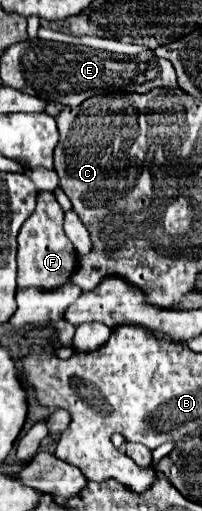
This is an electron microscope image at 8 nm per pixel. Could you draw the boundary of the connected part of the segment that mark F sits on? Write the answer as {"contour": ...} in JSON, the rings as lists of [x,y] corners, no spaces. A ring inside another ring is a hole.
{"contour":[[[39,192],[35,212],[25,220],[19,232],[19,274],[17,286],[37,286],[43,290],[51,290],[71,278],[75,272],[77,252],[63,230],[63,210],[57,204],[53,192]]]}

